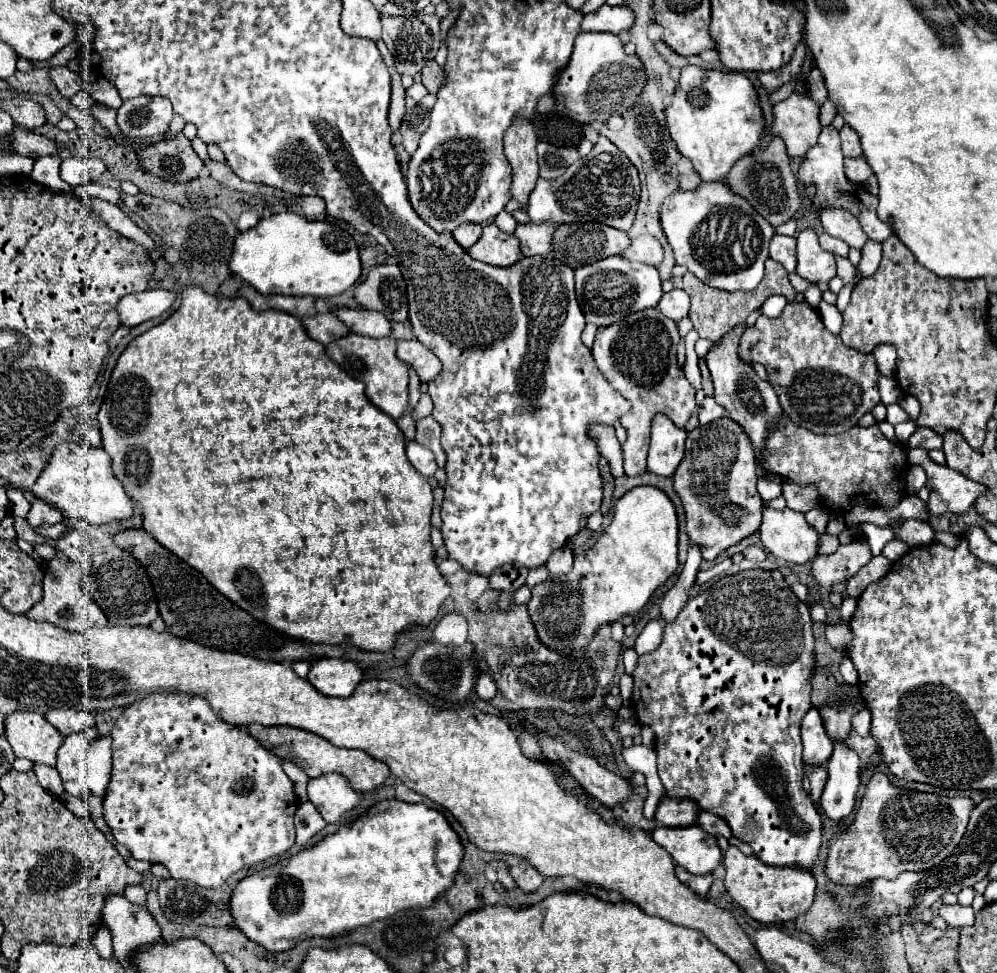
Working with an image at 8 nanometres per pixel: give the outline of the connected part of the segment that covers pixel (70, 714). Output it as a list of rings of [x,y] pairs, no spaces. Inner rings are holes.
[[[66,708],[66,710],[50,710],[46,714],[46,720],[62,734],[68,736],[72,732],[82,732],[94,726],[94,716],[76,708]]]

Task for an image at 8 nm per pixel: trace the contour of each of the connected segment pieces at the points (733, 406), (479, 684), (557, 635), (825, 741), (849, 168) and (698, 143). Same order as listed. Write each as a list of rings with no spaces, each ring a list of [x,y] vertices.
[[[738,326],[720,342],[716,342],[714,348],[708,352],[706,360],[714,380],[714,400],[726,408],[728,418],[732,418],[736,424],[742,426],[742,430],[746,432],[746,436],[754,446],[756,460],[760,462],[760,452],[766,448],[766,432],[772,428],[772,424],[778,422],[778,416],[782,416],[782,408],[770,382],[760,380],[752,370],[752,366],[738,356],[738,340],[744,330],[746,326]]]
[[[480,674],[476,680],[476,692],[482,700],[492,700],[496,696],[496,684],[492,682],[492,678],[488,674]]]
[[[636,486],[626,492],[612,510],[612,522],[604,528],[602,536],[588,550],[574,554],[574,566],[568,574],[548,576],[532,588],[528,614],[534,622],[540,642],[558,654],[584,650],[602,624],[612,624],[626,614],[638,612],[674,572],[678,570],[678,520],[670,498],[654,486]]]
[[[814,708],[802,720],[802,744],[804,744],[802,762],[806,766],[826,764],[828,758],[832,756],[832,740],[826,734],[822,718]]]
[[[860,156],[860,158],[846,158],[844,160],[844,174],[850,182],[862,184],[864,180],[868,180],[872,176],[872,170],[864,162],[864,156]]]
[[[698,66],[682,68],[672,104],[664,112],[668,132],[678,152],[692,160],[694,170],[706,182],[722,180],[746,152],[760,146],[764,132],[756,90],[742,72],[704,70]]]

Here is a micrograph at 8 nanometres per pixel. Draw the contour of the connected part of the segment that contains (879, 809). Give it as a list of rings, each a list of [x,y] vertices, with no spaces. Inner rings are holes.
[[[874,774],[856,810],[854,824],[830,842],[824,872],[832,882],[862,886],[874,878],[896,878],[906,870],[930,870],[958,846],[972,808],[974,802],[970,798],[908,792],[892,786],[884,774]]]

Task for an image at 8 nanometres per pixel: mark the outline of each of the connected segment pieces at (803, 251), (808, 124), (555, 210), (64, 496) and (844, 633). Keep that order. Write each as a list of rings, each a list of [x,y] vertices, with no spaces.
[[[804,228],[798,234],[798,266],[796,272],[808,282],[830,282],[836,276],[834,254],[826,252],[818,244],[818,234],[812,228]]]
[[[792,94],[786,100],[774,104],[774,120],[770,130],[774,136],[784,140],[786,152],[792,160],[800,162],[816,144],[822,128],[818,114],[818,106],[810,96]]]
[[[604,136],[594,144],[586,158],[580,158],[556,180],[540,178],[530,192],[526,212],[532,222],[602,222],[618,230],[630,230],[638,206],[638,172],[630,160]]]
[[[60,442],[34,482],[32,494],[46,504],[56,506],[68,518],[80,518],[90,524],[124,520],[134,512],[134,502],[126,496],[122,484],[114,480],[110,472],[110,458],[104,448],[94,448],[88,442]]]
[[[844,622],[840,626],[826,626],[826,638],[830,640],[832,646],[846,648],[846,640],[850,640],[850,626],[848,626],[848,622]]]

